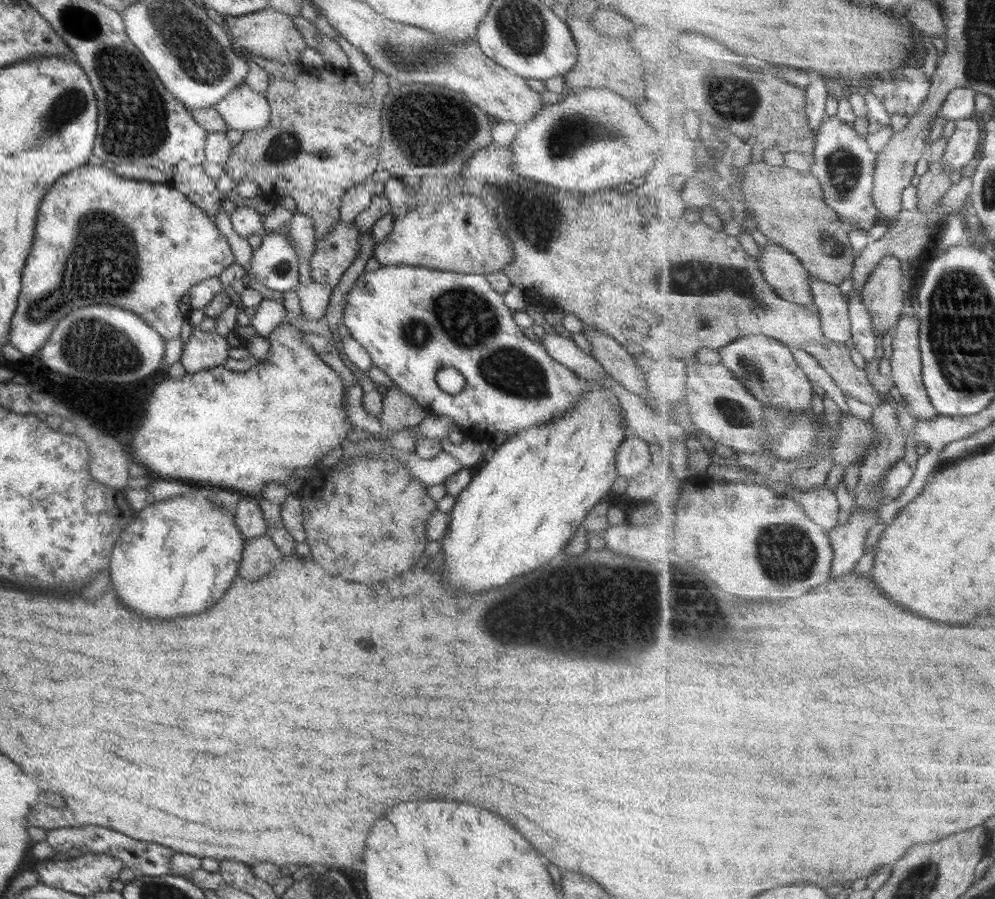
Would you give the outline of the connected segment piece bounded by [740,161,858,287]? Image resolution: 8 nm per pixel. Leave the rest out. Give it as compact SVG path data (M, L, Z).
M751 161L749 164L746 164L744 176L745 178L743 178L743 180L740 182L740 190L742 190L742 194L744 194L746 210L752 214L754 222L757 223L755 228L765 235L769 242L782 246L783 248L795 254L797 259L803 264L803 267L810 272L810 275L815 282L821 281L829 284L835 284L835 286L839 285L846 287L849 283L850 277L854 273L854 263L856 262L858 254L854 252L853 248L851 247L851 242L849 242L849 236L847 235L848 227L845 225L845 222L843 222L843 220L840 218L840 214L827 204L823 185L819 182L819 179L815 175L810 174L809 171L793 170L785 164L780 166L770 166L764 161Z

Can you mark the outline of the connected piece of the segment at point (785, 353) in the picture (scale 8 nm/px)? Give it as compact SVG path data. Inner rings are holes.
M749 334L724 346L718 350L718 354L721 362L734 371L735 378L738 378L759 401L790 412L813 408L813 385L793 358L790 347L779 342L779 339L763 334Z

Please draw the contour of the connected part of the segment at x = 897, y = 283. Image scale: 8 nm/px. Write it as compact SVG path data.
M895 255L885 256L869 276L862 301L872 314L873 332L883 336L885 330L896 329L903 313L908 310L906 284L901 262Z

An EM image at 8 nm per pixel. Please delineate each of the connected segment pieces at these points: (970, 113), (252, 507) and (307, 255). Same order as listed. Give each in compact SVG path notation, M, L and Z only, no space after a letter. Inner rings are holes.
M959 87L952 90L949 96L945 98L945 104L941 106L941 110L937 112L937 116L931 120L935 122L937 119L945 119L949 121L956 121L975 117L976 110L976 96L978 92L972 88Z
M240 496L232 516L234 517L235 526L245 543L250 538L266 535L266 524L255 497Z
M294 212L288 223L290 229L287 233L287 238L297 250L297 260L300 263L309 263L316 241L312 220L307 215Z

